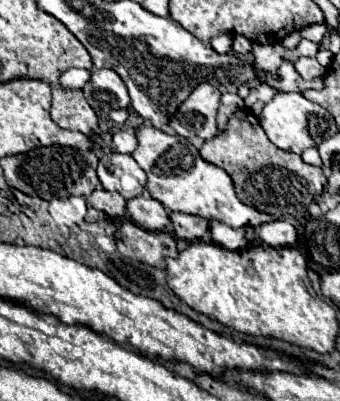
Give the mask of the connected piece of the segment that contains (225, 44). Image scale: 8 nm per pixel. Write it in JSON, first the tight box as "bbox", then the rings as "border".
{"bbox":[211,34,231,54],"border":[[[225,34],[215,36],[215,38],[211,40],[211,48],[213,48],[215,52],[219,52],[219,54],[227,54],[227,52],[231,50],[231,40],[229,40],[229,36],[225,36]]]}

